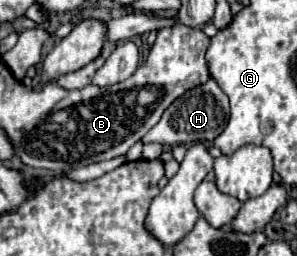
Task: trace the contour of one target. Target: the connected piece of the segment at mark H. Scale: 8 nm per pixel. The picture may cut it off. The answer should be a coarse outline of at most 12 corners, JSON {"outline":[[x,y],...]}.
{"outline":[[208,80],[164,112],[142,142],[214,140],[228,96]]}

